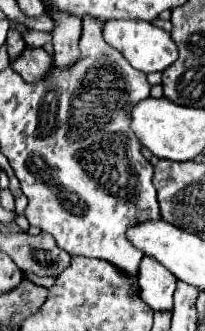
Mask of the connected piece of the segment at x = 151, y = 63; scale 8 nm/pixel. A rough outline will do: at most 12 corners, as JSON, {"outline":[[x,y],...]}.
{"outline":[[145,20],[103,28],[135,70],[163,72],[177,60],[169,32]]}

